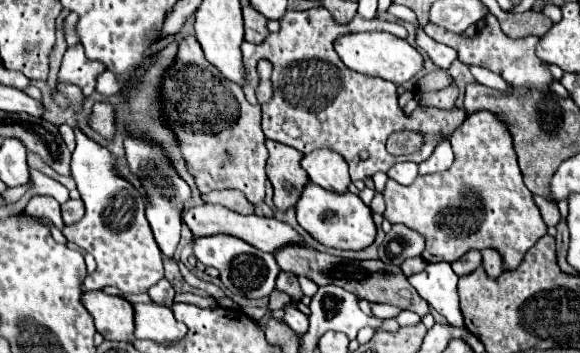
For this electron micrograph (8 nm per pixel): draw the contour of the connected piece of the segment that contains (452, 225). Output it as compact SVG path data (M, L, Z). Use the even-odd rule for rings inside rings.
M475 111L449 141L455 151L451 169L417 177L411 185L387 181L385 219L403 223L425 237L427 245L421 257L427 263L453 263L469 249L491 247L503 255L505 269L515 269L527 249L547 233L547 225L523 183L509 127L491 111Z

